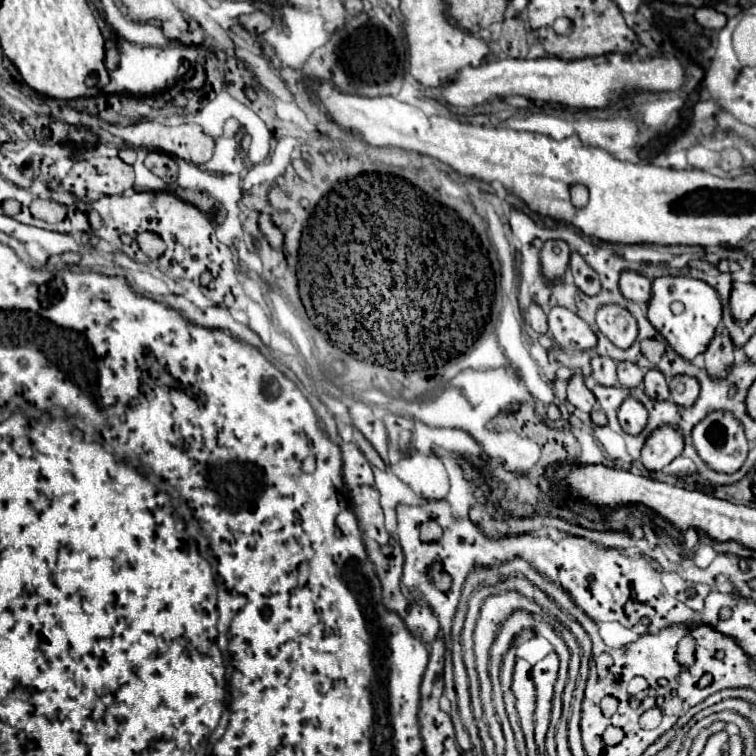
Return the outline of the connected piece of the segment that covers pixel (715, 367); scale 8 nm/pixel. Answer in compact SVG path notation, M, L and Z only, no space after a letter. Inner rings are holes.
M717 332L705 350L705 368L711 376L723 378L733 364L733 342L727 332Z

